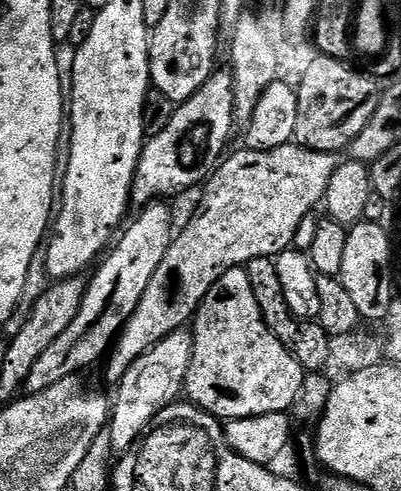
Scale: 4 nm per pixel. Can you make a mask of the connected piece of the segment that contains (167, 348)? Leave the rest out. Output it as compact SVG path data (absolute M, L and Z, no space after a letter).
M180 330L167 336L153 351L143 357L135 380L131 398L126 402L121 417L116 417L115 442L119 446L132 446L142 439L152 427L153 421L169 405L184 395L186 382L197 359L197 342L189 334Z

